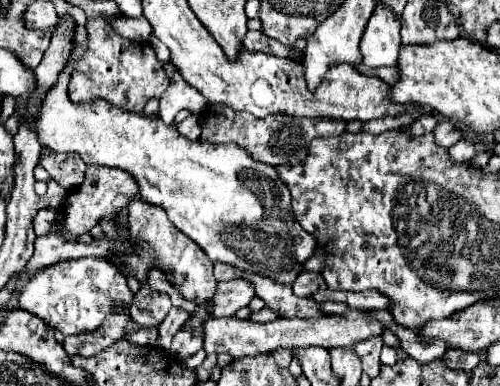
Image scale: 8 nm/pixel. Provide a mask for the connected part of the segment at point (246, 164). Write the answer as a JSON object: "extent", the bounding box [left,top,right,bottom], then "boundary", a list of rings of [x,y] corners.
{"extent":[32,26,316,284],"boundary":[[[84,26],[76,27],[75,41],[76,47],[60,78],[54,82],[54,86],[50,86],[42,106],[32,118],[32,130],[38,134],[42,146],[54,152],[74,152],[84,160],[84,164],[112,166],[130,172],[140,186],[142,200],[164,208],[170,222],[182,234],[192,238],[212,262],[232,264],[274,278],[276,282],[292,284],[292,278],[298,276],[302,262],[314,254],[316,240],[294,220],[290,208],[290,190],[278,178],[276,170],[262,162],[254,162],[254,158],[250,158],[250,154],[246,154],[246,150],[240,146],[206,144],[202,140],[192,142],[184,138],[176,126],[168,126],[160,118],[128,112],[118,106],[110,106],[106,100],[86,104],[70,102],[66,88],[69,73],[72,72],[74,62],[82,58],[87,50],[87,31]]]}

